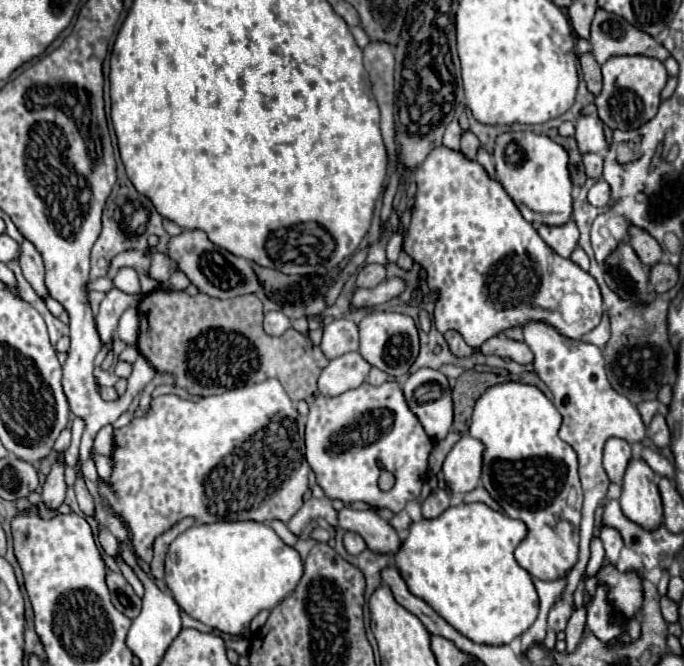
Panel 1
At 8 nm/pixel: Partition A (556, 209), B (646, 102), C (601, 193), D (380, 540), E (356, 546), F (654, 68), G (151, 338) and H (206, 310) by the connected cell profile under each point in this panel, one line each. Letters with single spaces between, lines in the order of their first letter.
A
B F
C
D
E
G H

